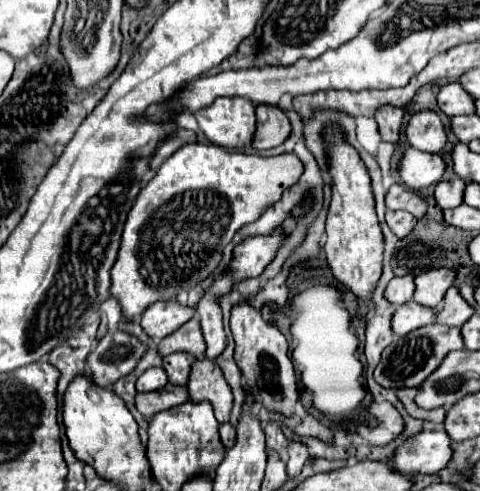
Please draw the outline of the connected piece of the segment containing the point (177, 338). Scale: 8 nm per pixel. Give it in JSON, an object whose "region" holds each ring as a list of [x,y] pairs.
{"region":[[[189,319],[181,329],[177,329],[175,333],[171,333],[169,337],[159,341],[159,355],[171,355],[177,351],[187,351],[199,359],[203,359],[203,351],[205,351],[205,341],[203,341],[203,333],[199,327],[197,319]]]}

